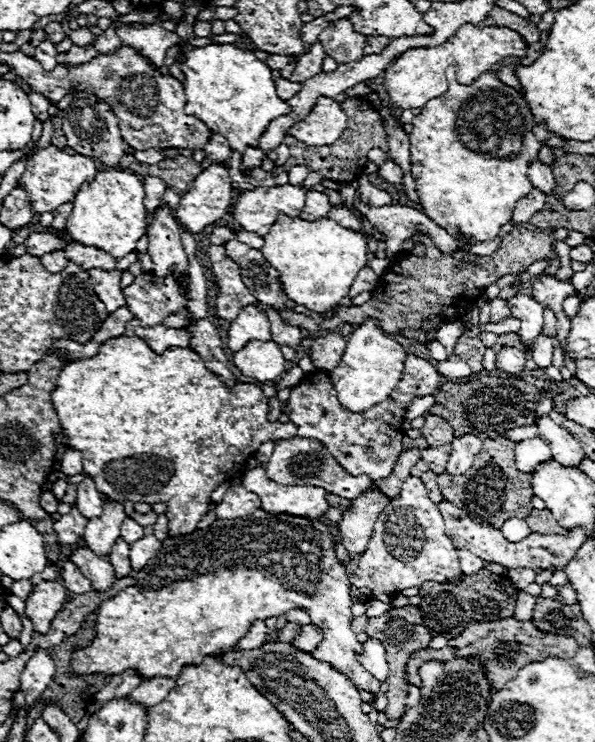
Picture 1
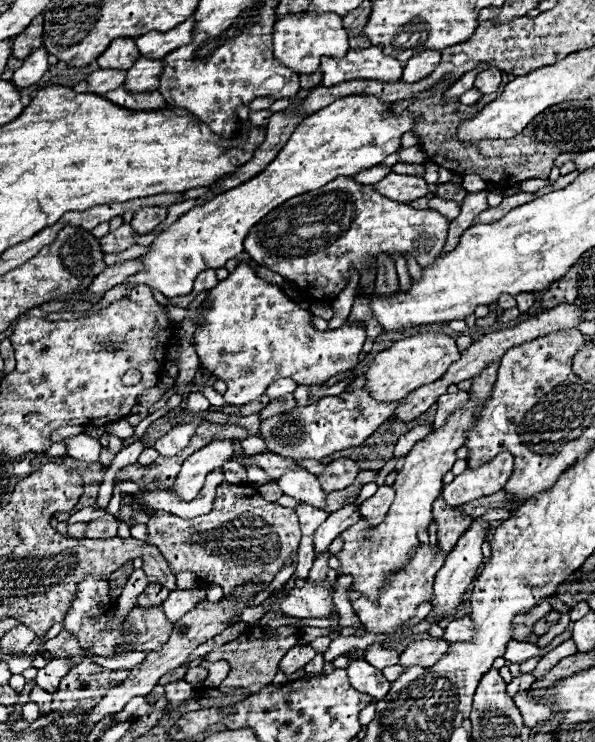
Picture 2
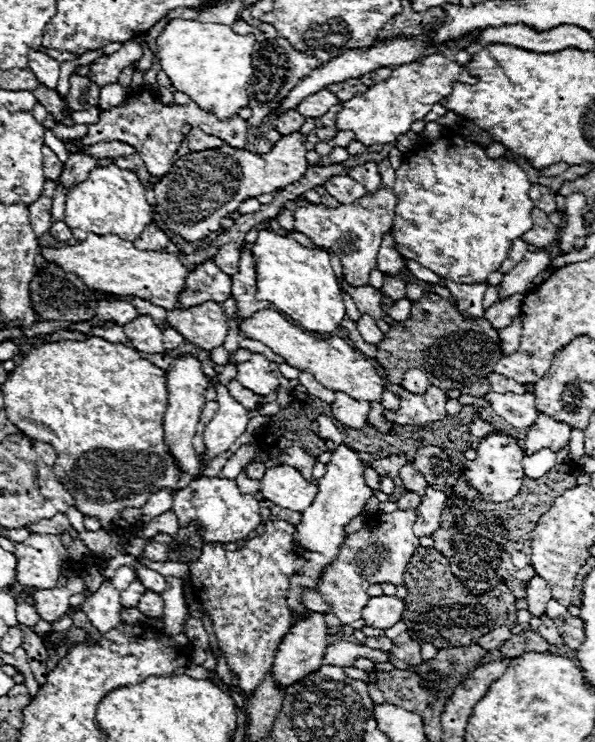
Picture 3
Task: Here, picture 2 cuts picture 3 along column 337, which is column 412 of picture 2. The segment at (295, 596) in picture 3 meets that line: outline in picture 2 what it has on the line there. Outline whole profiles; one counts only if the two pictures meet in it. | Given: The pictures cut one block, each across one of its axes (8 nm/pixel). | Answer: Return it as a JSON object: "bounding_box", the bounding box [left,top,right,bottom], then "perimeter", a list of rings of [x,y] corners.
{"bounding_box":[336,362,498,600],"perimeter":[[[494,362],[492,368],[486,368],[484,372],[474,376],[474,384],[468,390],[472,394],[472,402],[464,410],[450,416],[450,420],[440,430],[430,432],[424,440],[414,444],[414,448],[406,454],[406,462],[394,482],[396,498],[388,508],[384,520],[378,526],[370,526],[368,520],[362,518],[340,534],[344,544],[342,550],[336,554],[336,558],[340,560],[338,572],[340,576],[350,574],[352,588],[362,596],[366,596],[368,600],[378,600],[378,592],[382,590],[386,580],[392,574],[400,572],[410,562],[410,556],[414,556],[416,548],[420,546],[418,530],[420,528],[426,530],[432,522],[432,504],[438,498],[438,488],[442,488],[442,476],[450,472],[452,464],[456,462],[454,452],[464,444],[468,430],[476,424],[474,416],[478,414],[478,406],[488,398],[488,392],[494,386],[496,370],[498,370],[498,362]]]}

